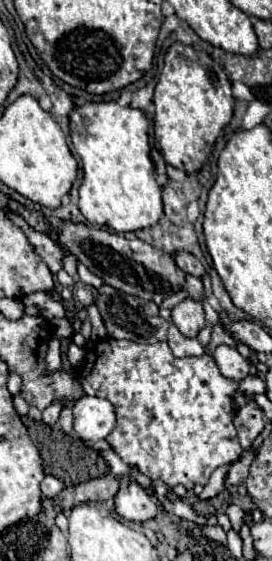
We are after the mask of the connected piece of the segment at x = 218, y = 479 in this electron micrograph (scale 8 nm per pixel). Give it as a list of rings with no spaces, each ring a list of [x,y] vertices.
[[[221,466],[221,468],[217,468],[217,470],[211,474],[211,478],[209,478],[207,486],[205,486],[205,488],[203,488],[203,492],[199,494],[203,500],[213,498],[213,496],[217,496],[217,494],[223,490],[223,480],[225,480],[227,468],[229,468],[229,466]]]

